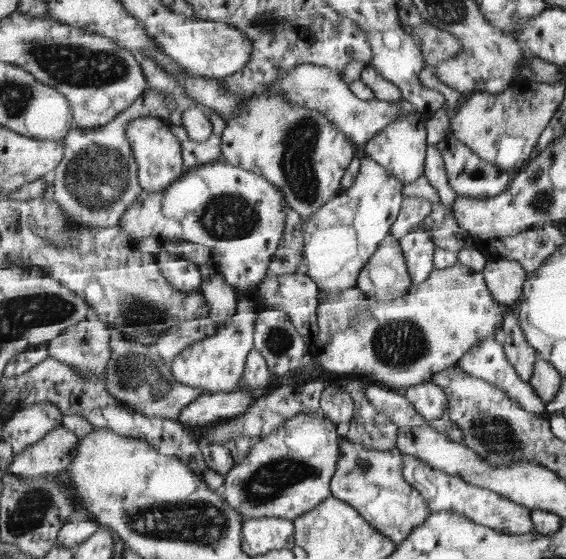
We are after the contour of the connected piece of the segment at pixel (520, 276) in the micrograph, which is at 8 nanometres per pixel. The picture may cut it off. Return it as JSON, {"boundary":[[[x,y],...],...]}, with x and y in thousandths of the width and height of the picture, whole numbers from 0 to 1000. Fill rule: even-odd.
{"boundary":[[[883,460],[862,463],[852,488],[871,531],[889,547],[920,535],[936,490],[919,467]]]}

